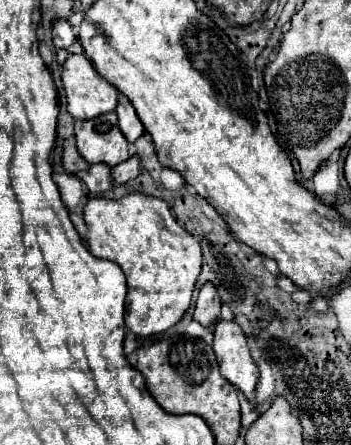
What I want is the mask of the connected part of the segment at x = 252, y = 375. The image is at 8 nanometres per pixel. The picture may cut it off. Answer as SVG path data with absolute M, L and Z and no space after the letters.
M217 321L215 329L213 351L217 355L219 367L223 377L237 387L249 403L257 405L255 401L255 387L259 381L259 367L251 357L247 347L247 337L241 331L237 321Z

